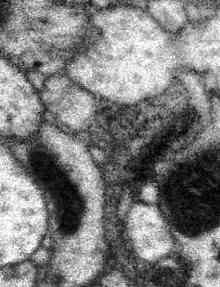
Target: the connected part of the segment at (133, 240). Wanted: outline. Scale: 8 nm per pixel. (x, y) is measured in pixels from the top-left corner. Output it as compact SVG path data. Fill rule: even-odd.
M137 199L123 221L123 235L132 245L132 252L140 265L153 264L176 249L170 222L164 217L158 204L147 204Z

